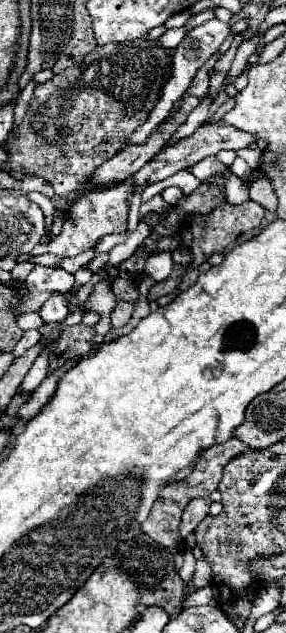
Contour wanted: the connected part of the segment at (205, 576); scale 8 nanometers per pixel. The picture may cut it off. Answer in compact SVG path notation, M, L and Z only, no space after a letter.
M198 559L196 561L196 575L194 575L194 581L192 585L188 587L188 591L196 591L196 589L202 589L206 585L212 583L212 567L208 565L206 559Z

